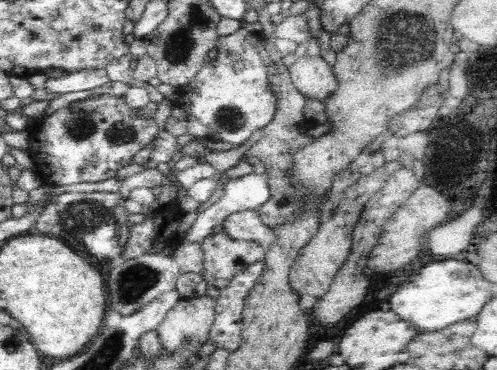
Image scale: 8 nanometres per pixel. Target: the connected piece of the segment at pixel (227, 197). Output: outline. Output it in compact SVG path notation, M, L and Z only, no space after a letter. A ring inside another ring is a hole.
M252 172L237 178L230 178L220 192L219 199L205 211L197 213L198 219L183 240L177 243L202 243L206 237L213 235L213 229L222 225L232 213L246 210L257 210L269 200L270 186L267 182L267 174Z

